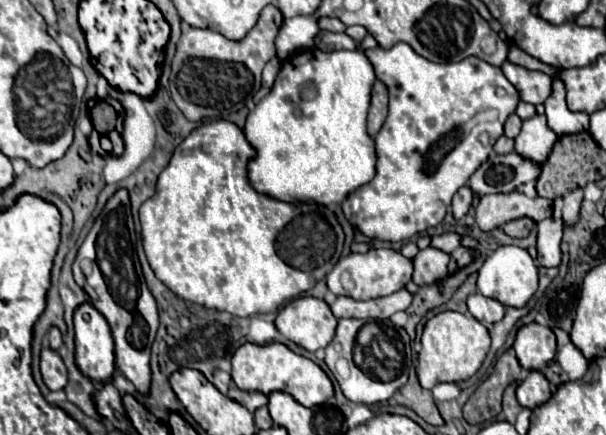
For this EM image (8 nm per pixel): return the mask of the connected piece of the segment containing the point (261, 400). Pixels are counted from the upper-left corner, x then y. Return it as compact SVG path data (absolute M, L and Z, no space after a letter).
M230 384L230 390L228 390L228 398L236 400L238 404L246 406L250 412L258 410L260 406L266 406L268 404L268 396L262 394L262 392L244 392L240 388L236 388L234 384Z

